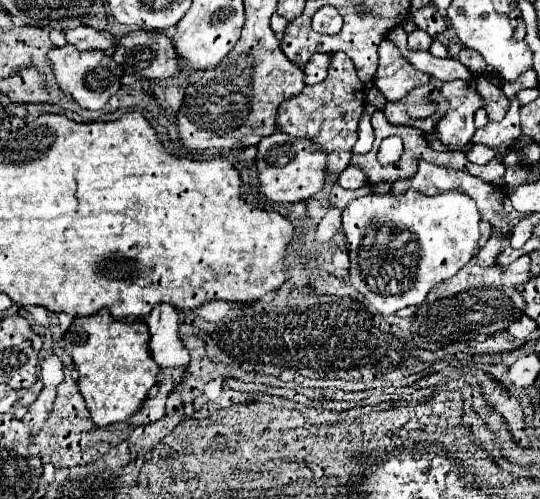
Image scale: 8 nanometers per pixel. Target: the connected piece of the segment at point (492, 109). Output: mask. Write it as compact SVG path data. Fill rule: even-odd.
M479 76L477 88L479 88L479 94L481 94L483 100L485 100L485 106L483 106L483 108L487 110L489 120L493 120L493 122L503 120L503 116L507 114L509 104L507 104L507 98L503 96L501 88L493 86L485 76Z

